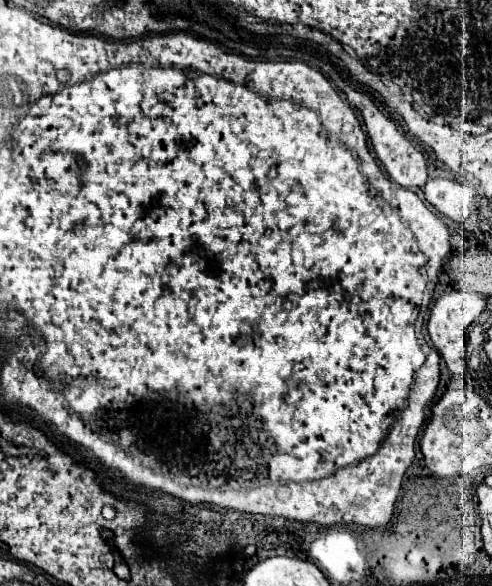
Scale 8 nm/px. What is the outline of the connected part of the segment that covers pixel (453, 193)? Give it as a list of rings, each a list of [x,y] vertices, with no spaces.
[[[428,179],[424,185],[424,195],[430,205],[434,205],[442,215],[458,223],[470,217],[474,205],[474,189],[452,181],[452,179]]]

